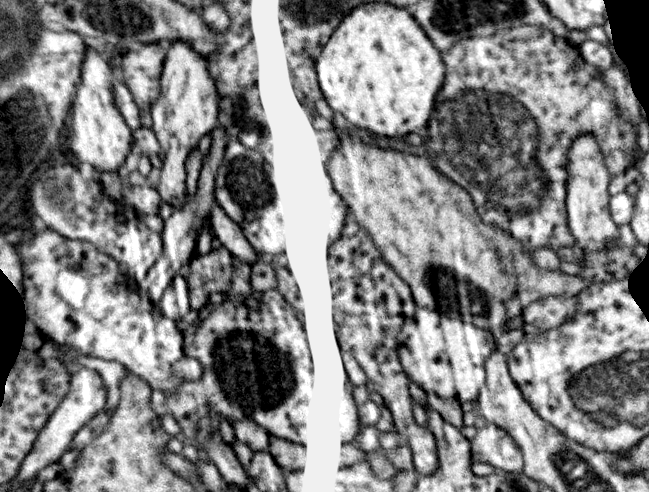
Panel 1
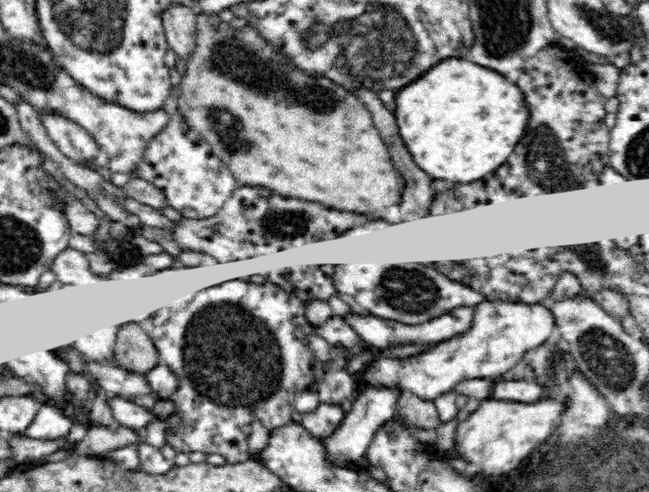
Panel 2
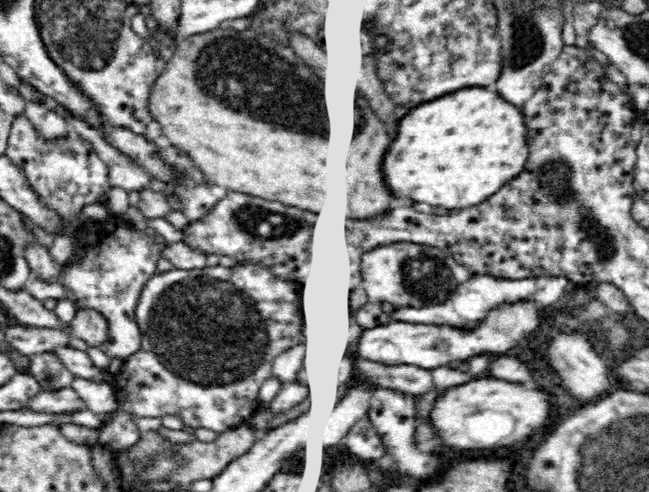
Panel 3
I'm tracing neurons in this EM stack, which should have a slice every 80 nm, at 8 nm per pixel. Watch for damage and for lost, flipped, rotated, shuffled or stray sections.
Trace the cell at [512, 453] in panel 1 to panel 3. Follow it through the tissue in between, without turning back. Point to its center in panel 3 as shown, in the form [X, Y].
[44, 118]

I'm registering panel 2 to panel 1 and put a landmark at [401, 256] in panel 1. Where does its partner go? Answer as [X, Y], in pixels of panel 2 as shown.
[291, 180]

